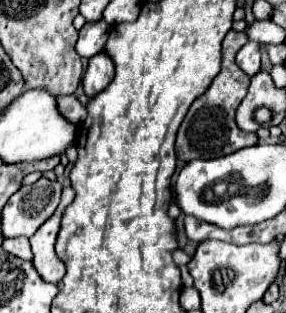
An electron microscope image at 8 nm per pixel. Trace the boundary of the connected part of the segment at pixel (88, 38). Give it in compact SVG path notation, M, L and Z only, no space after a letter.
M101 19L95 23L85 23L83 29L79 31L79 41L77 41L77 53L85 59L91 59L93 55L101 53L107 41L109 25Z

